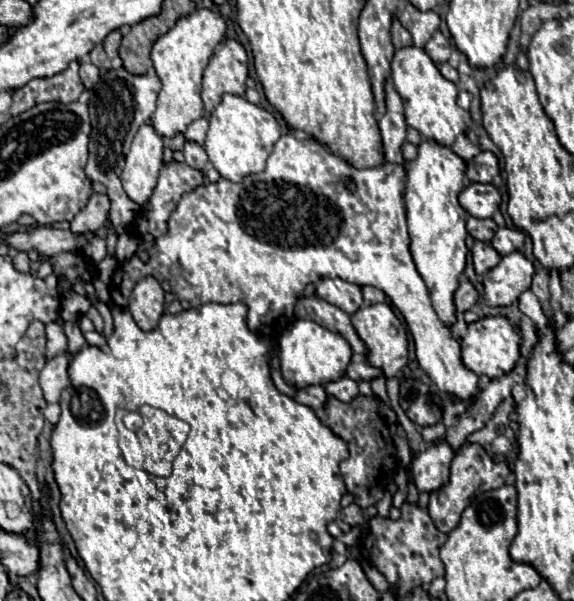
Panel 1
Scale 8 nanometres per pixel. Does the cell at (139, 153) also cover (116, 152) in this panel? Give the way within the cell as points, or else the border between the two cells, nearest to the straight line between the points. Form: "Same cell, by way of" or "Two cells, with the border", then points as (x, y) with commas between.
Two cells, with the border (142, 208), (139, 204), (128, 198), (122, 186), (120, 176), (123, 172), (126, 156), (131, 148), (134, 136), (143, 125), (150, 124)

